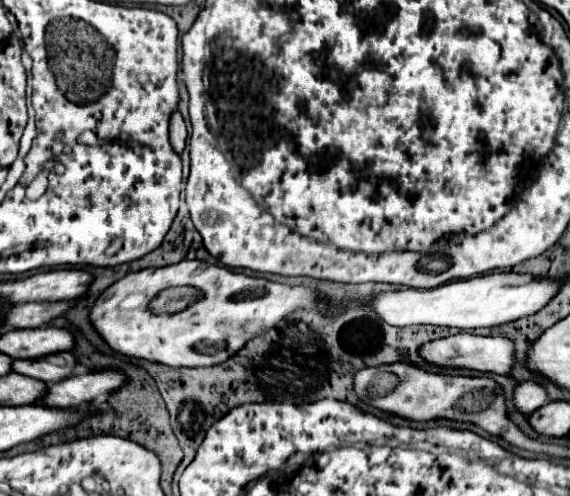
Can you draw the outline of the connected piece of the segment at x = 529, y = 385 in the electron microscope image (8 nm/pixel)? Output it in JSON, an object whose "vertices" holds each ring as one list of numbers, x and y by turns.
{"vertices":[[525,380,515,390,515,404,525,414,535,412,537,408,541,408,547,402,547,398,549,396,547,396,545,384,535,382,535,380]]}

